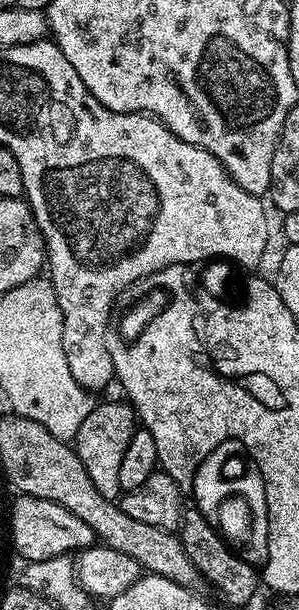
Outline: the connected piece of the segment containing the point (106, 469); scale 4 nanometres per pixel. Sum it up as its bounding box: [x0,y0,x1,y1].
[75,400,138,500]

